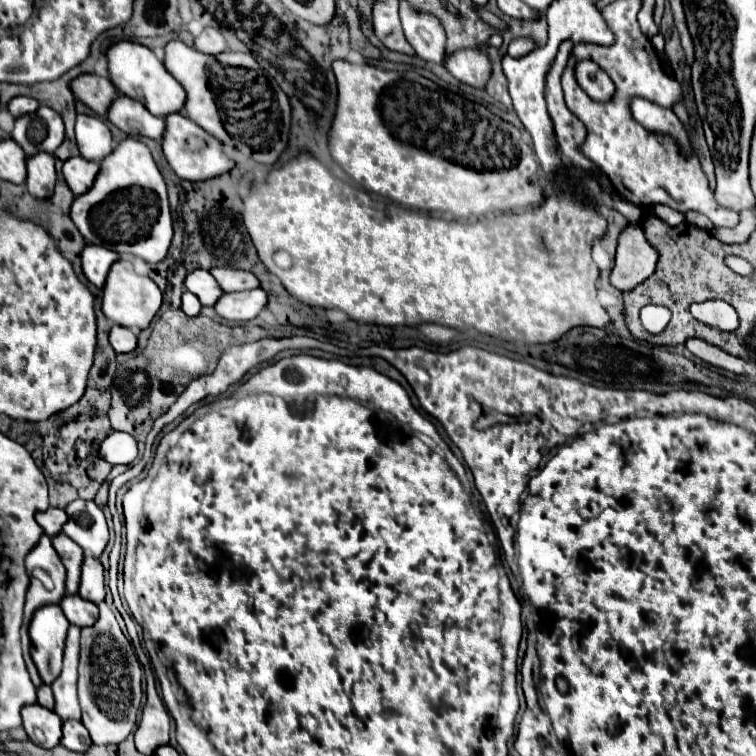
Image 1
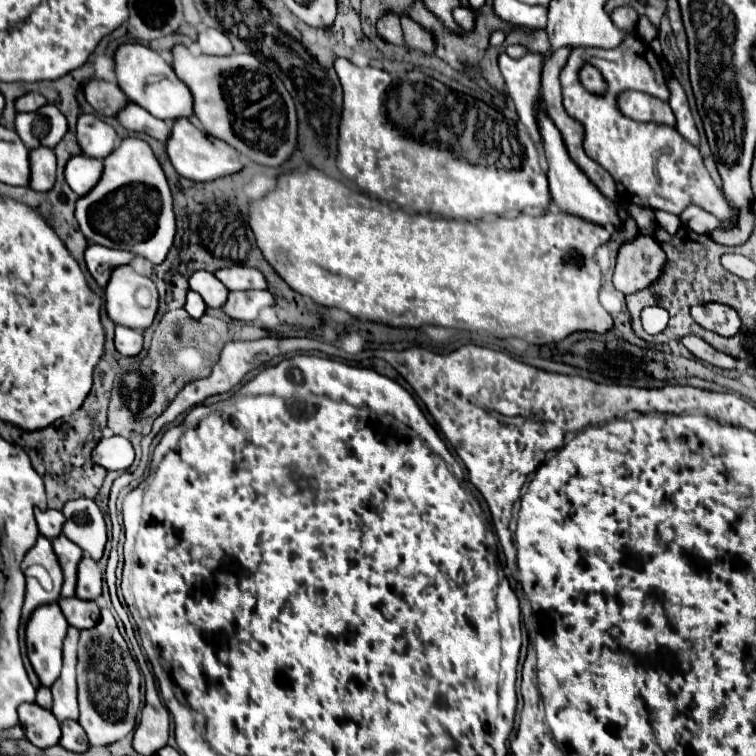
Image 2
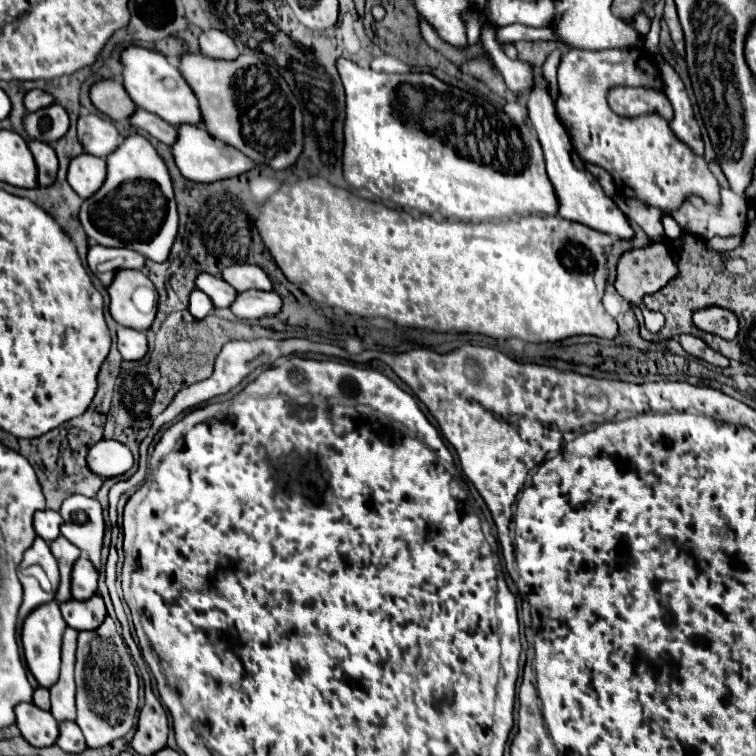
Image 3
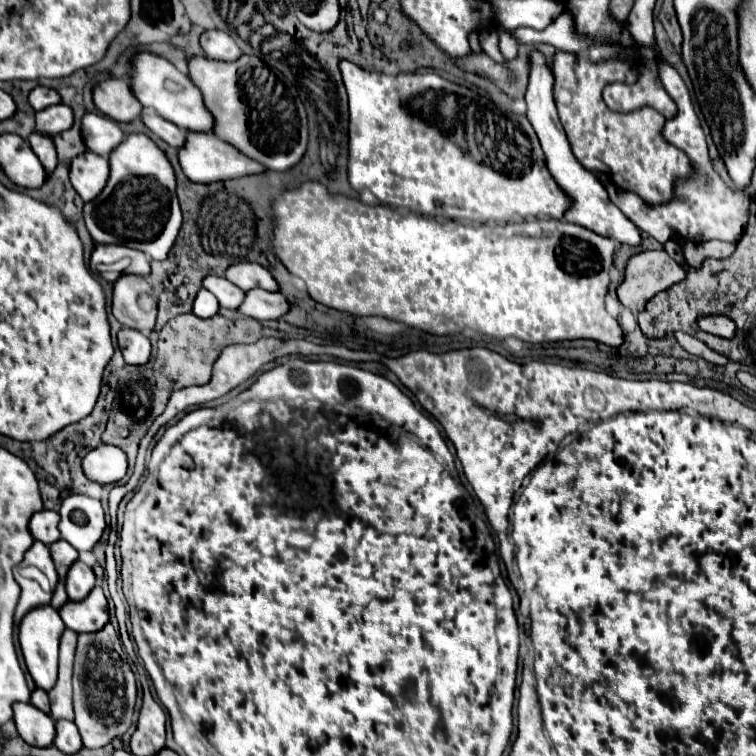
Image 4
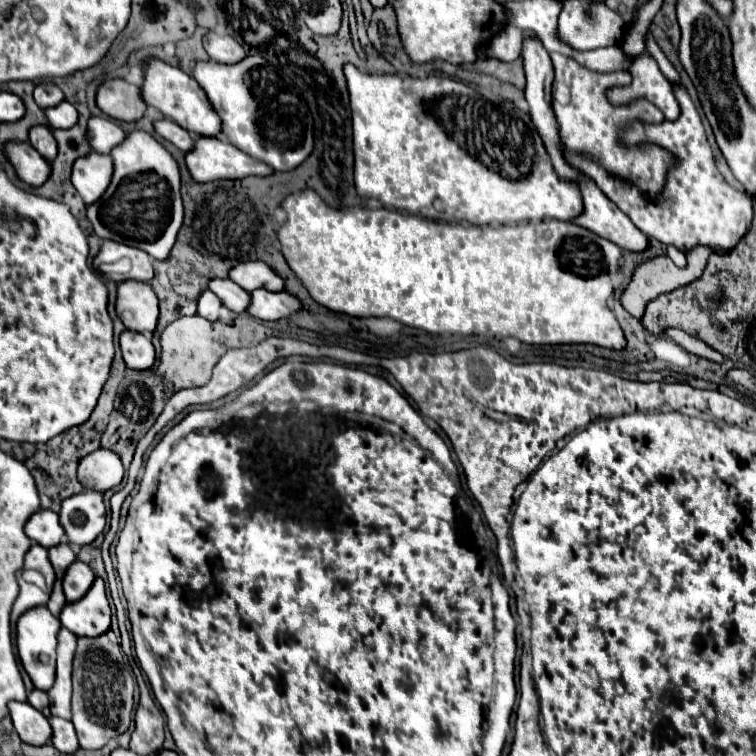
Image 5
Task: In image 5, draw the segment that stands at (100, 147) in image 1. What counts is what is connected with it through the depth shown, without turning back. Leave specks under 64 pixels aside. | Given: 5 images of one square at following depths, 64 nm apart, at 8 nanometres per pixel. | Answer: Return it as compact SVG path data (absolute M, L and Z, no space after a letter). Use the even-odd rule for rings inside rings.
M92 116L88 120L88 142L94 152L110 154L110 150L118 146L124 138L126 134L118 124L114 124L114 120L100 116Z

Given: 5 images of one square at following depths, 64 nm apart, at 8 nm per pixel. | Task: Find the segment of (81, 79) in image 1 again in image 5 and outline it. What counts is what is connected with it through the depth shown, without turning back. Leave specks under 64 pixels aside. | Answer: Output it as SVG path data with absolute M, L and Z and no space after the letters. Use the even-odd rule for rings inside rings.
M114 78L106 80L96 94L98 108L108 114L114 120L132 122L144 116L146 104L140 98L140 88L134 84L128 84L126 80Z

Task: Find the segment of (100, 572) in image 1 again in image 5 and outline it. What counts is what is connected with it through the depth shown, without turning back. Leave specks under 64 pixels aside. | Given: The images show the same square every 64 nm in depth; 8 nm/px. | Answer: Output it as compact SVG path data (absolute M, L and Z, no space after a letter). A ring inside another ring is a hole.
M80 560L70 564L70 568L66 570L66 576L64 576L66 600L68 602L80 600L80 596L84 596L84 592L88 592L92 582L94 582L94 572L90 570L90 566L86 566Z

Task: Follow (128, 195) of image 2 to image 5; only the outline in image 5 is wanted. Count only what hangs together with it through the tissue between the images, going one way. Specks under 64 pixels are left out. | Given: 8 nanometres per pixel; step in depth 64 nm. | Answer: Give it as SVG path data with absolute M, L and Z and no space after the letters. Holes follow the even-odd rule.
M134 130L122 144L112 150L114 174L106 192L88 206L92 230L102 240L122 242L148 252L156 260L164 260L182 226L180 172L170 152L148 132Z

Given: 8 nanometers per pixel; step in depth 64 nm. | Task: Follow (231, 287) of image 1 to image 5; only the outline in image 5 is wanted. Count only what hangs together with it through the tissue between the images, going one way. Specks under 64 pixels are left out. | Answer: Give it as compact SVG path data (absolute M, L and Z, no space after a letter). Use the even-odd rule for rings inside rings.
M240 262L230 270L230 280L238 286L268 286L270 292L284 290L284 280L264 262Z

